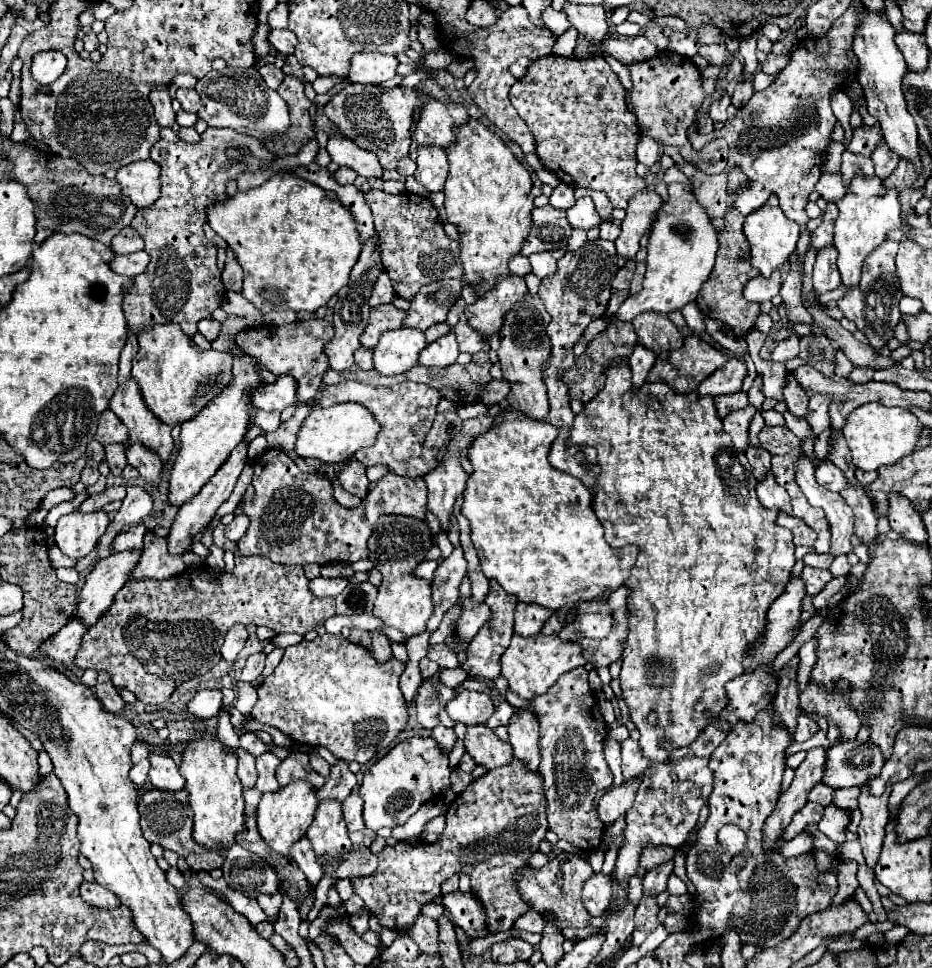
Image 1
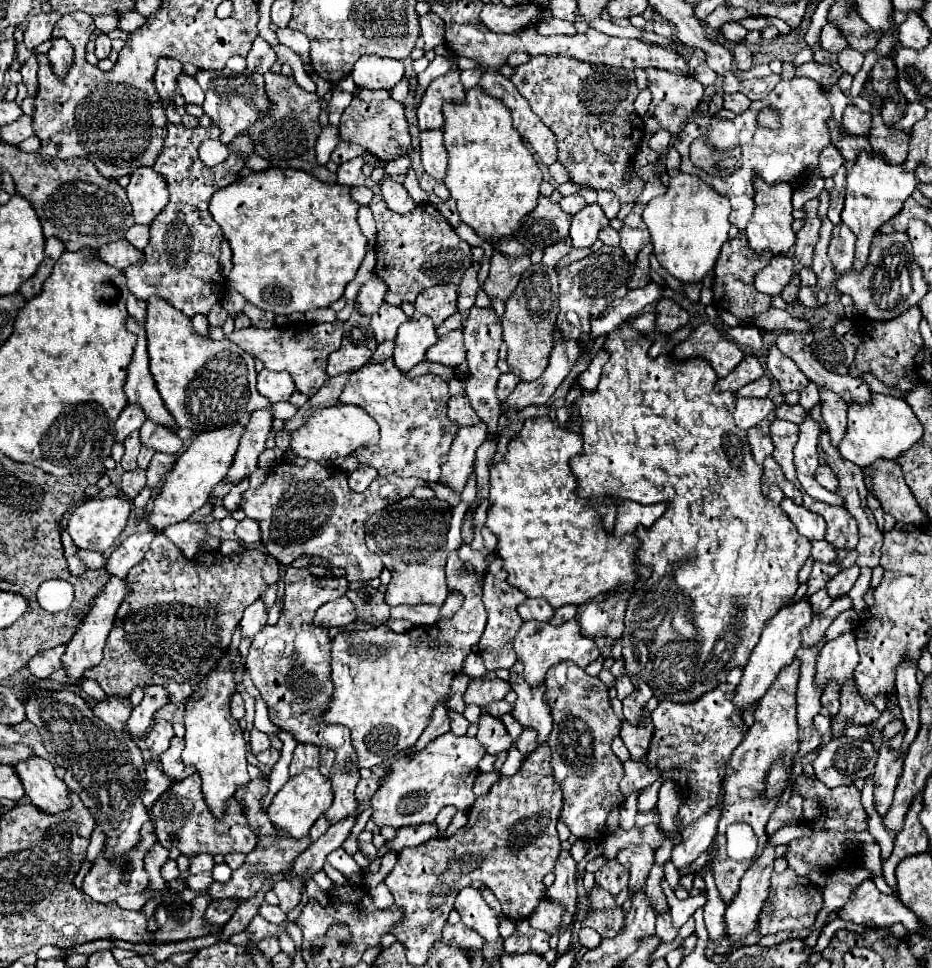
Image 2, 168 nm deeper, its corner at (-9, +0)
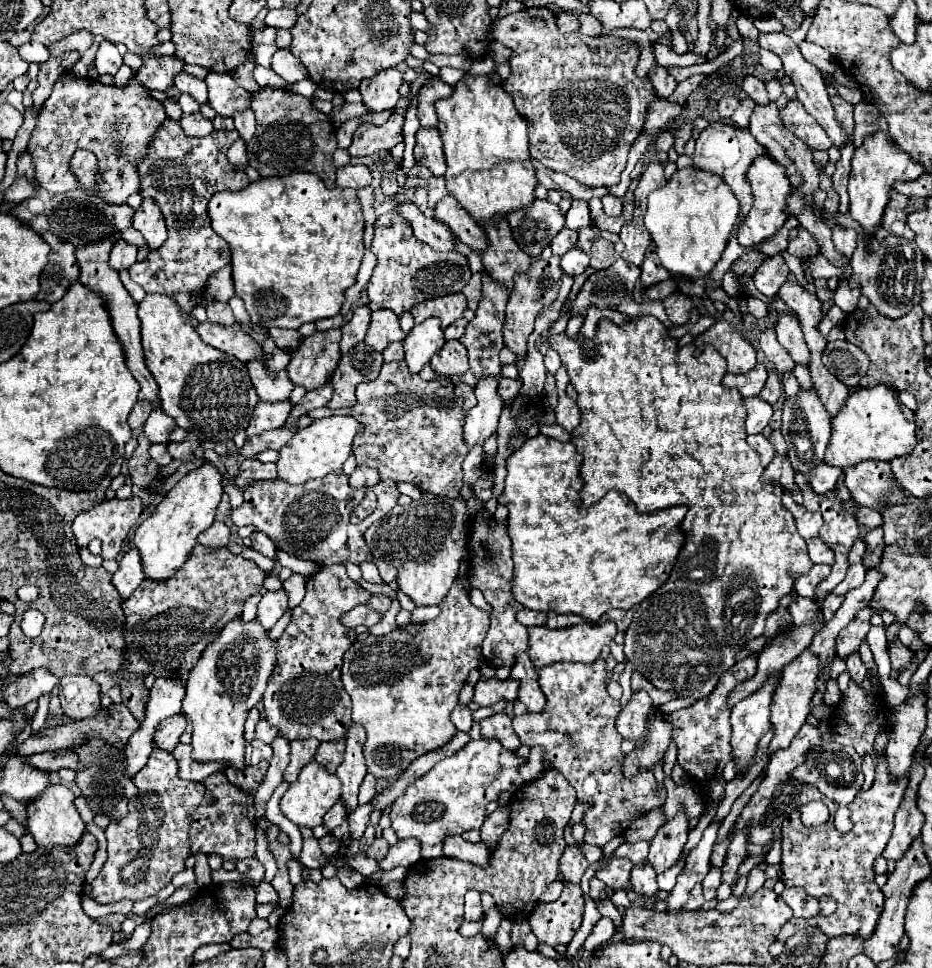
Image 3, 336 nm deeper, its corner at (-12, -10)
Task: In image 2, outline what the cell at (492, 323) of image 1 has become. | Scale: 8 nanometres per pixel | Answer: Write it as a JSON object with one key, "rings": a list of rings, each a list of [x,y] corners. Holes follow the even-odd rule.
{"rings":[[[495,252],[491,256],[491,270],[489,270],[489,278],[483,284],[485,294],[489,296],[489,300],[509,300],[521,280],[521,274],[531,266],[529,256],[521,256],[521,258],[511,258],[505,254]]]}

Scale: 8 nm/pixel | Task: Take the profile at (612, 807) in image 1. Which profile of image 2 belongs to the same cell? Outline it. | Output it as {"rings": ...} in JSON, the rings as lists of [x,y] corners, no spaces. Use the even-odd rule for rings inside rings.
{"rings":[[[627,760],[623,762],[623,770],[625,776],[619,784],[619,790],[623,792],[625,798],[629,798],[633,792],[641,792],[647,786],[651,786],[655,782],[655,776],[651,776],[651,772],[647,772],[647,762],[635,762],[635,760]]]}

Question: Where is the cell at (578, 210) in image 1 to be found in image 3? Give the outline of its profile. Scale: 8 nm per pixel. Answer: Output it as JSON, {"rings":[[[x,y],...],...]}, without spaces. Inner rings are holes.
{"rings":[[[574,248],[562,256],[560,268],[568,276],[578,276],[588,268],[588,262],[590,262],[590,258],[586,258],[586,254],[582,254],[582,250]]]}

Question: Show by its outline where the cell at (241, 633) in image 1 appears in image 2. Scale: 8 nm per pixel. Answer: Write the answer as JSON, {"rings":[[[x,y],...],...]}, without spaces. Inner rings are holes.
{"rings":[[[257,600],[255,604],[247,606],[247,610],[243,612],[243,618],[241,618],[241,636],[243,638],[253,638],[263,626],[267,624],[267,610],[263,606],[261,600]]]}

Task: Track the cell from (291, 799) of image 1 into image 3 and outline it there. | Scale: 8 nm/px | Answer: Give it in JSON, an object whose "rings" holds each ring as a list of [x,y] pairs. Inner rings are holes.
{"rings":[[[312,760],[302,768],[298,780],[290,784],[280,800],[282,812],[298,826],[314,828],[322,824],[324,814],[340,798],[340,782],[322,764]]]}

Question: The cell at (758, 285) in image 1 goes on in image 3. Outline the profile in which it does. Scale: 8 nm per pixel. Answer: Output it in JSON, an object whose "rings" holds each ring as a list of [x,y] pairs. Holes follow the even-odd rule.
{"rings":[[[776,254],[776,256],[766,258],[758,266],[758,270],[754,272],[754,284],[764,296],[772,298],[778,294],[778,288],[786,282],[786,276],[788,276],[788,266],[786,266],[784,258],[780,254]]]}

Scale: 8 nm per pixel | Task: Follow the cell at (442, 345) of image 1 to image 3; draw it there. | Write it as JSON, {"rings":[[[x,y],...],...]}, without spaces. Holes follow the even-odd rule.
{"rings":[[[448,340],[430,362],[432,370],[440,376],[462,376],[468,372],[466,348],[458,340]]]}

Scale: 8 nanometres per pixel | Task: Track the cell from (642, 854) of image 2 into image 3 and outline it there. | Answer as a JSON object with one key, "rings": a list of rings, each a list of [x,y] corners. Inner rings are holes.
{"rings":[[[644,840],[634,842],[634,844],[624,842],[624,844],[620,844],[620,846],[614,850],[614,856],[624,856],[624,858],[630,858],[634,864],[638,864],[638,862],[646,860],[648,848],[650,848],[650,846],[648,846],[648,842],[644,842]]]}

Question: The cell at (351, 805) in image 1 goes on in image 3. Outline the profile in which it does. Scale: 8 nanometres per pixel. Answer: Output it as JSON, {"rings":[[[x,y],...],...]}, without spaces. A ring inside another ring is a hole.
{"rings":[[[366,774],[362,786],[360,786],[360,802],[370,802],[372,796],[376,794],[376,782],[378,778],[374,774]]]}

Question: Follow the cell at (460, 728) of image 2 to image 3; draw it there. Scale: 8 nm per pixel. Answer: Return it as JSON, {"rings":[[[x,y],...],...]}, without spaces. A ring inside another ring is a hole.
{"rings":[[[458,704],[452,710],[452,722],[456,724],[458,730],[470,732],[470,728],[472,728],[472,710],[468,706],[464,706],[464,704]]]}

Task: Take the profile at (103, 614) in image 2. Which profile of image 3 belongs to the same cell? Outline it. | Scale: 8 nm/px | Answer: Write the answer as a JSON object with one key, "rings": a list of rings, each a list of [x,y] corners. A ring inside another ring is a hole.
{"rings":[[[64,676],[60,680],[62,710],[72,720],[94,718],[100,712],[100,690],[90,676]]]}

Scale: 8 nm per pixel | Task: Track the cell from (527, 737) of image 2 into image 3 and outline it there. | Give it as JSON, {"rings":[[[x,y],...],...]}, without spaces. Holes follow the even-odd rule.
{"rings":[[[598,658],[592,664],[568,664],[560,662],[554,666],[544,666],[536,670],[540,676],[540,688],[546,696],[546,706],[538,714],[522,714],[514,718],[514,730],[520,736],[520,742],[534,748],[542,746],[544,758],[552,760],[554,768],[560,770],[566,780],[576,788],[578,800],[590,804],[590,810],[584,814],[582,822],[586,824],[586,836],[584,842],[594,844],[594,846],[604,846],[608,844],[614,836],[622,836],[630,822],[636,818],[644,816],[646,812],[654,808],[662,808],[666,800],[666,790],[658,786],[654,772],[652,770],[640,770],[634,778],[626,778],[622,774],[622,762],[624,762],[624,752],[620,750],[622,736],[618,734],[614,726],[614,718],[618,716],[620,702],[610,698],[606,692],[606,664],[602,658]]]}

